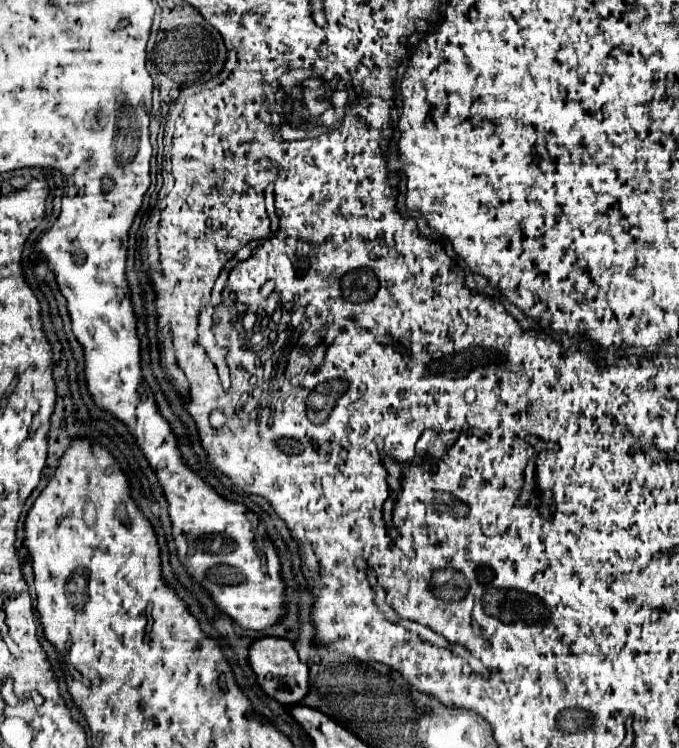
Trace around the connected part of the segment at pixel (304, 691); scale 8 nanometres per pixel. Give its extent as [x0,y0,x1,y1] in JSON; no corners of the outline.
[250,637,310,705]

